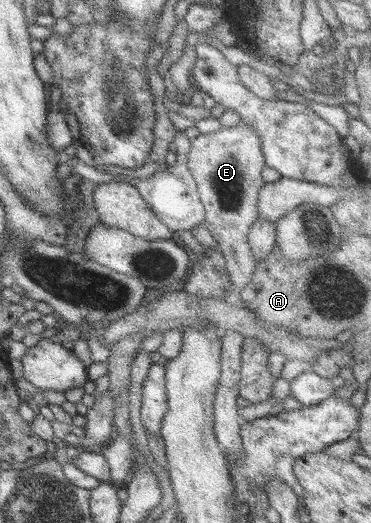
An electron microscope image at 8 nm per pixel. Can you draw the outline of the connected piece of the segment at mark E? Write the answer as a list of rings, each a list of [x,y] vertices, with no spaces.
[[[240,122],[233,128],[221,126],[218,131],[199,134],[190,141],[186,157],[187,168],[203,206],[201,224],[217,244],[228,281],[240,290],[247,285],[256,264],[248,249],[247,235],[250,225],[257,220],[256,201],[258,191],[264,185],[260,177],[264,162],[258,139]]]

